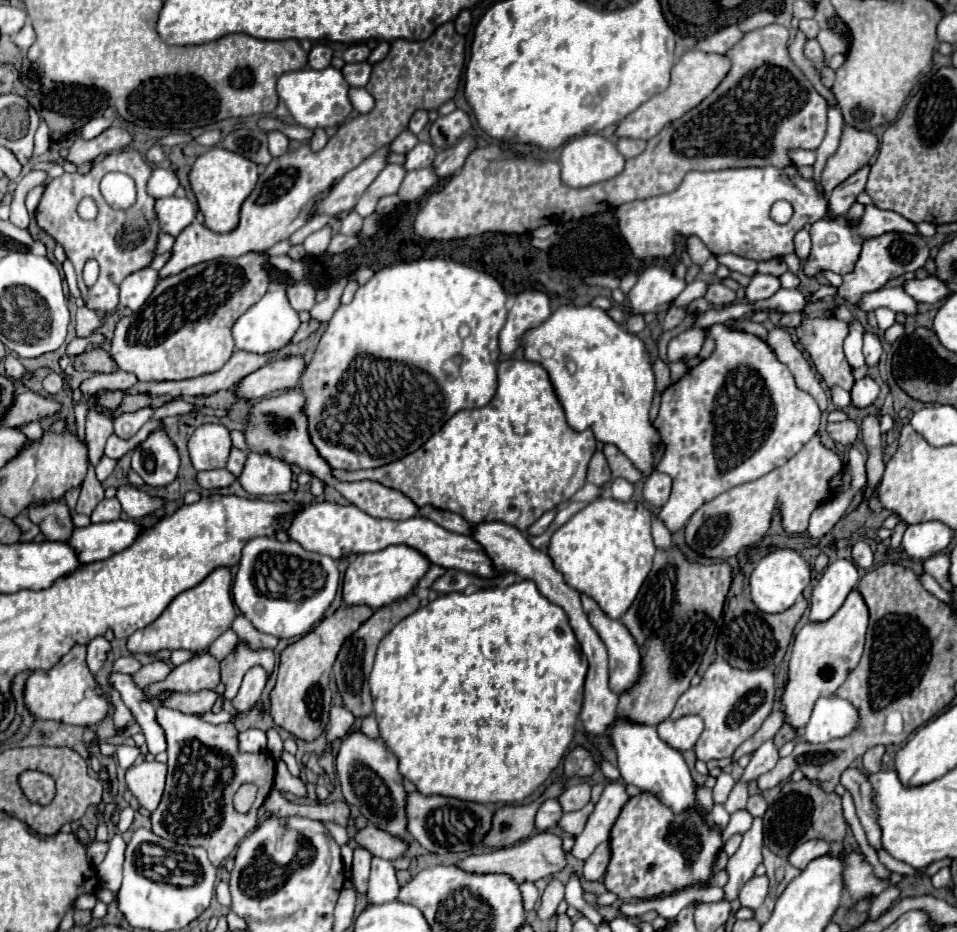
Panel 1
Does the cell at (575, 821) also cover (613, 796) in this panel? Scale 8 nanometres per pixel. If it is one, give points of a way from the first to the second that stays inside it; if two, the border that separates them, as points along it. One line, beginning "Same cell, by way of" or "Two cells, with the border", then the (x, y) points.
Two cells, with the border (585, 832), (588, 818), (593, 813), (593, 810), (595, 809), (595, 804)

